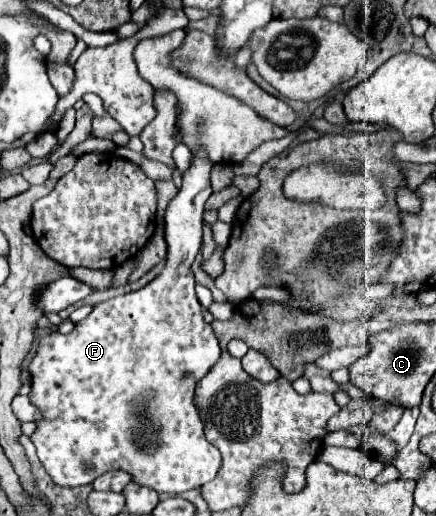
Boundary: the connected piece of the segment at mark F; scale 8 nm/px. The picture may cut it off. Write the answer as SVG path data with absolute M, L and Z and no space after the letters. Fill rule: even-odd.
M199 148L197 152L191 154L191 168L187 168L187 172L183 174L183 184L177 192L177 196L171 200L167 214L165 214L165 238L167 238L167 246L169 246L169 254L167 254L167 264L163 268L163 272L149 282L145 288L137 290L137 292L129 292L117 298L111 298L107 302L101 302L93 308L93 312L75 326L75 330L67 336L63 334L49 334L45 336L39 346L37 352L29 364L29 372L31 372L31 382L33 382L33 390L31 390L31 400L33 404L43 412L43 420L37 422L37 430L31 436L33 444L37 446L37 456L41 460L41 464L45 466L47 474L51 476L51 480L59 486L81 486L81 484L91 484L97 476L109 472L109 470L125 470L133 476L133 482L149 486L153 490L157 490L159 494L181 494L185 490L191 488L199 488L201 484L207 484L209 480L215 478L217 470L221 468L221 456L219 450L209 444L205 440L205 432L203 432L203 422L199 418L199 412L193 404L193 390L197 386L197 382L213 368L213 364L219 360L221 356L221 348L217 344L217 338L211 330L211 324L207 324L203 320L203 308L195 296L195 280L191 274L191 264L201 248L201 228L203 228L203 206L207 202L207 198L211 196L211 184L209 184L209 174L213 168L213 162L209 160L209 156L205 154L203 148Z

